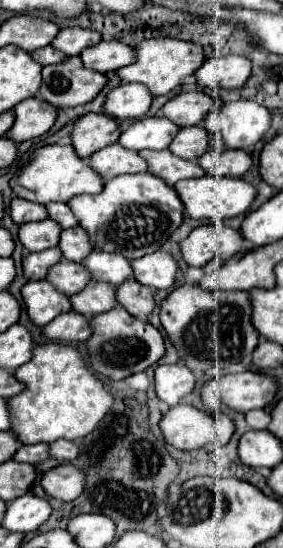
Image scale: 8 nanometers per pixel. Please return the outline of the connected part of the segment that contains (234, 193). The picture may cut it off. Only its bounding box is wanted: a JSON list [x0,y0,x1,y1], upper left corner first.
[175,175,255,221]

